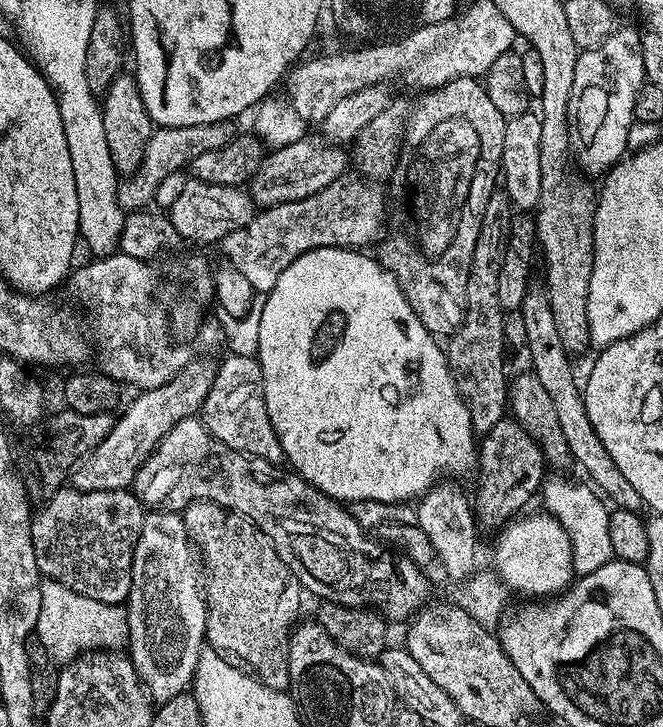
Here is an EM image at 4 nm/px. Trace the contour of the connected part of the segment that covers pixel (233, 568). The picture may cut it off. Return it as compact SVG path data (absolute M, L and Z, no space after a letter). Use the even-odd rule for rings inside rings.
M194 500L191 501L187 507L188 509L183 509L182 512L184 525L186 526L188 536L191 538L193 545L198 549L198 556L202 561L203 571L206 573L206 603L208 606L208 617L206 618L207 647L213 648L223 660L230 662L230 666L234 666L243 672L251 673L251 675L261 680L266 686L270 686L270 690L288 692L292 682L290 678L290 666L288 665L288 637L291 636L294 631L294 625L298 620L296 615L300 612L301 578L292 572L288 561L282 555L280 549L276 547L276 543L274 543L254 521L247 520L245 516L240 516L231 507L216 504L213 500Z

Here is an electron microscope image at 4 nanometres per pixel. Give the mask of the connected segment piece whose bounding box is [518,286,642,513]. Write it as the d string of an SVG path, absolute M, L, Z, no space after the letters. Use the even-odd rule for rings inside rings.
M540 286L529 287L528 293L525 294L524 304L518 311L518 316L524 319L525 341L523 340L523 343L530 350L531 371L535 372L538 382L542 382L542 386L546 386L550 399L554 401L554 411L558 414L558 423L562 425L562 434L566 438L566 446L570 446L573 461L577 465L580 463L581 470L589 476L587 479L617 509L639 513L642 501L638 490L634 490L634 486L630 486L630 482L626 482L622 470L618 470L618 466L614 466L614 458L610 458L610 454L606 454L606 446L602 446L602 438L598 438L594 426L590 426L582 388L578 380L576 384L576 376L572 373L572 364L568 361L570 353L562 346L562 337L558 335L558 329L554 323L554 313L550 311L547 291Z

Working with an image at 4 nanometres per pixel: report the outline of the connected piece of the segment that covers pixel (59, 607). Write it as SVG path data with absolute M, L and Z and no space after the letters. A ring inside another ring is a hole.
M45 579L42 590L42 610L38 610L35 639L46 646L57 662L75 660L83 652L120 650L128 643L128 614L121 605L98 602L70 590L62 582Z

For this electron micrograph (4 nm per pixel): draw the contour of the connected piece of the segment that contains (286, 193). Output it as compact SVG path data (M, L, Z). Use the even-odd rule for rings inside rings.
M305 138L298 142L290 142L290 146L269 151L256 173L252 175L250 181L252 203L266 209L310 198L310 194L318 194L318 190L326 190L326 186L341 179L345 175L344 167L349 167L349 164L349 153L341 145L323 138L317 140Z

